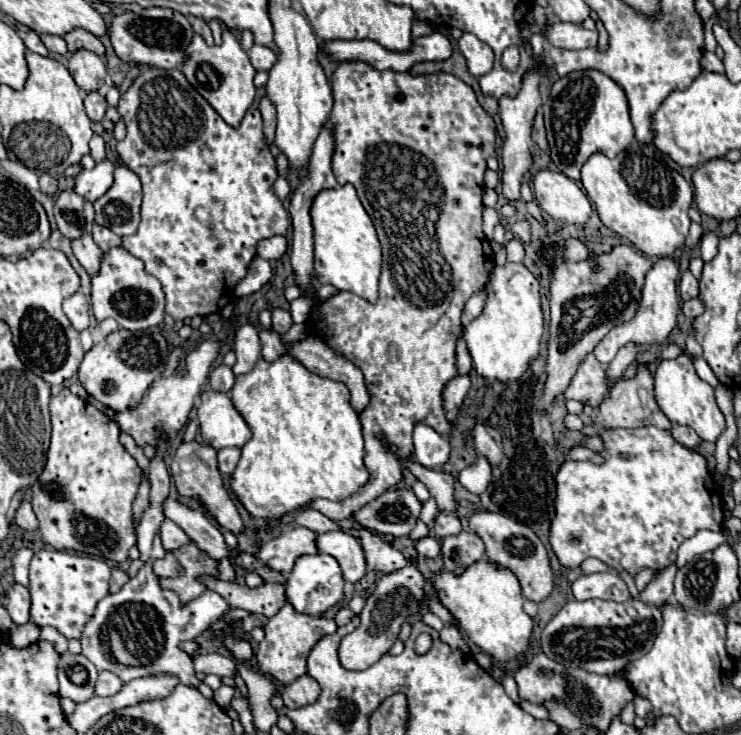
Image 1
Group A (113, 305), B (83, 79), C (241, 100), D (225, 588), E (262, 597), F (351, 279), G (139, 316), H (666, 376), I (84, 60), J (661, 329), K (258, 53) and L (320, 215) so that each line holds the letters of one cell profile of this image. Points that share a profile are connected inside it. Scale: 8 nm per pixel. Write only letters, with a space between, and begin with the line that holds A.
A G
B I
C
D E
F L
H
J
K

